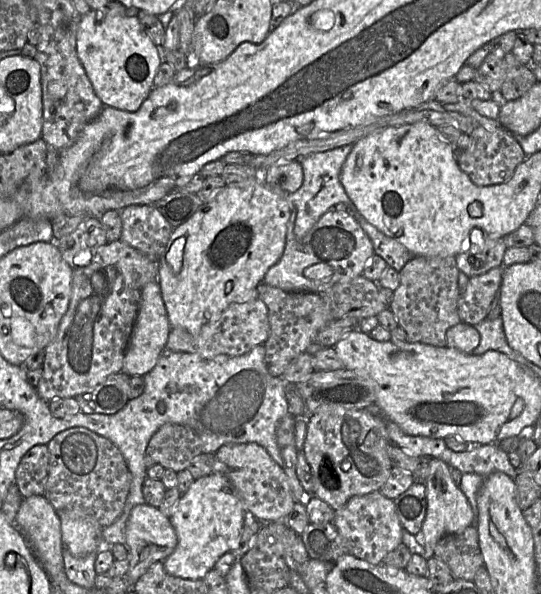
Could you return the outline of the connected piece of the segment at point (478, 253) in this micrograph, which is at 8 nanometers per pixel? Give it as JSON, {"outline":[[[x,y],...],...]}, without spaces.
{"outline":[[[483,234],[482,237],[482,242],[478,245],[471,242],[468,251],[455,256],[458,268],[468,277],[482,275],[503,265],[503,257],[507,249],[504,238],[491,238],[487,234]]]}

